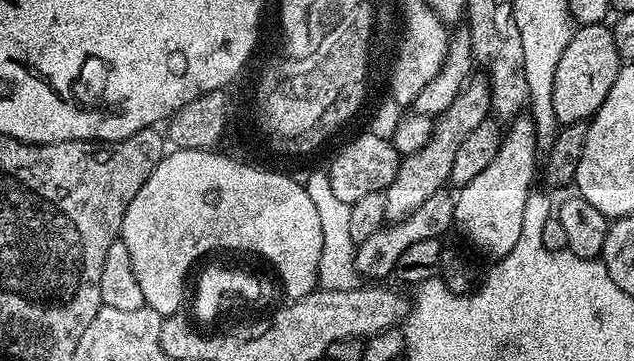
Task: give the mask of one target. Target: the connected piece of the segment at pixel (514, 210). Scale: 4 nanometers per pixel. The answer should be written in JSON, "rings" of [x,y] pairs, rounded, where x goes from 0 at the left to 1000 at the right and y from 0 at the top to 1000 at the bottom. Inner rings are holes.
{"rings":[[[825,313],[803,332],[789,413],[782,413],[782,435],[776,435],[776,457],[744,490],[744,501],[721,532],[715,626],[735,648],[738,670],[749,673],[778,712],[800,706],[814,690],[814,668],[820,668],[820,623],[826,623],[830,560],[839,537],[841,518],[836,515],[842,507],[842,482],[852,474],[849,427],[845,346],[834,316]]]}

